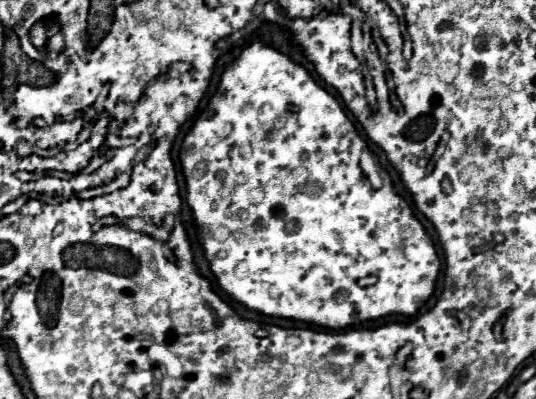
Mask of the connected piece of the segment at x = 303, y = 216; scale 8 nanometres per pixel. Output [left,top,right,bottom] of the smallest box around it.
[179,38,441,330]

